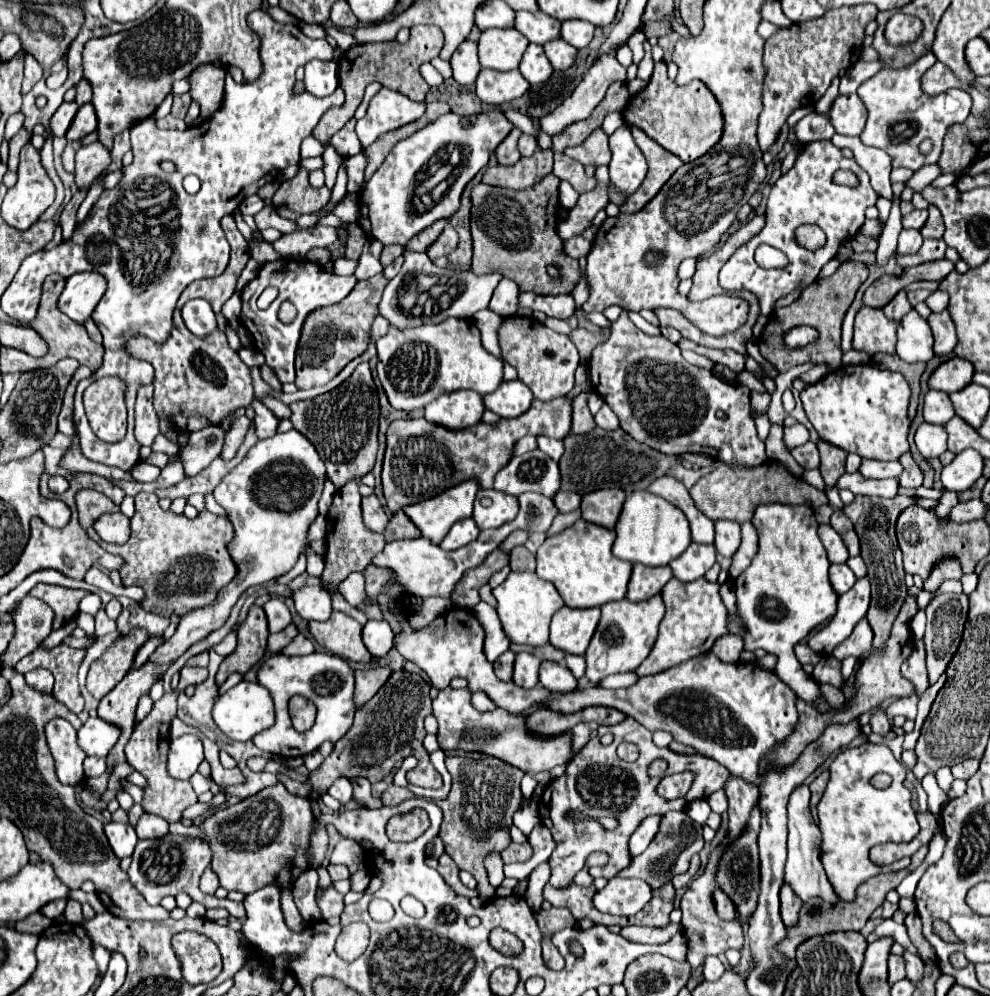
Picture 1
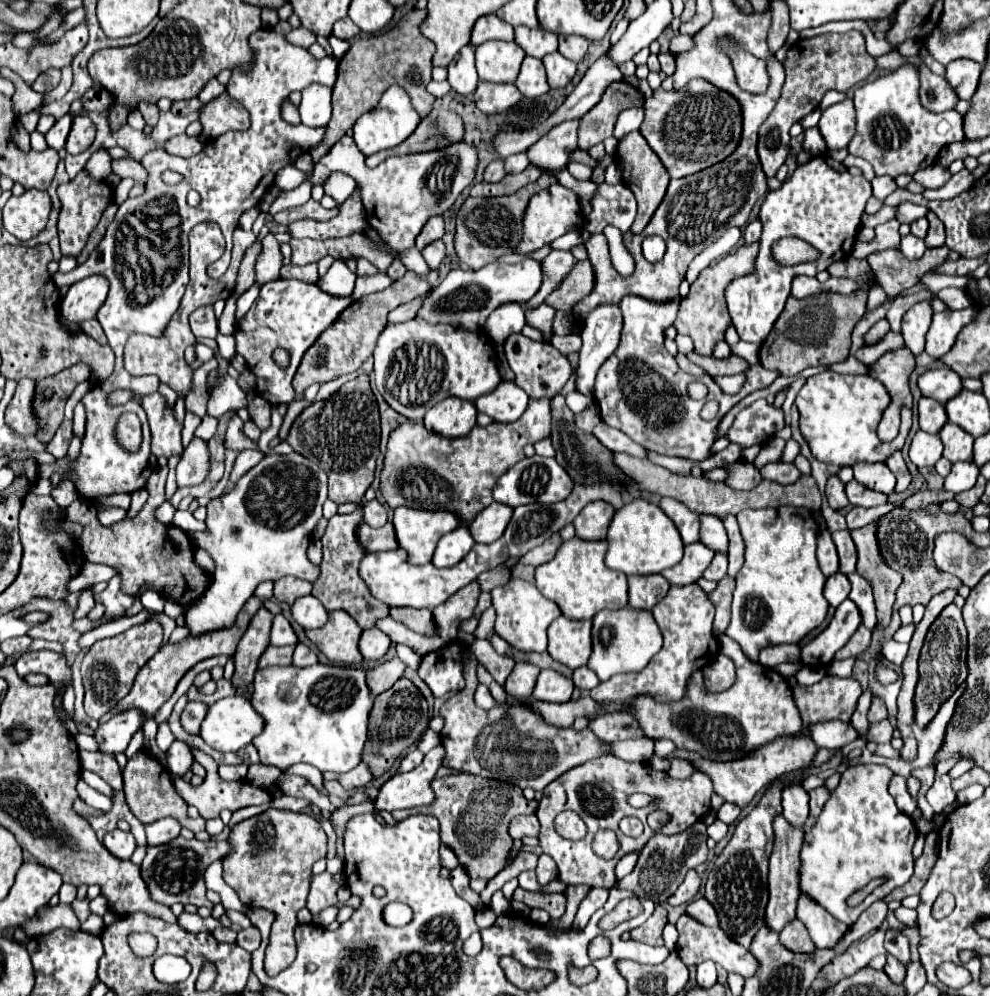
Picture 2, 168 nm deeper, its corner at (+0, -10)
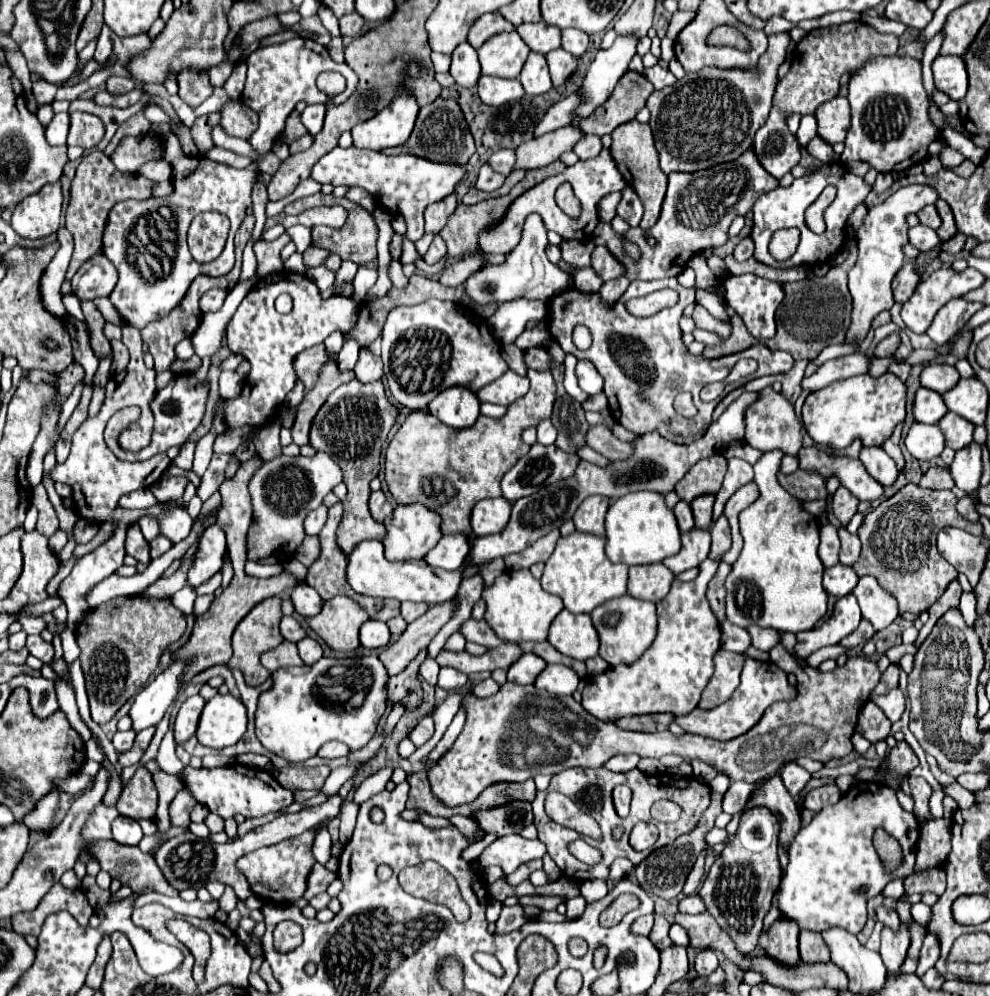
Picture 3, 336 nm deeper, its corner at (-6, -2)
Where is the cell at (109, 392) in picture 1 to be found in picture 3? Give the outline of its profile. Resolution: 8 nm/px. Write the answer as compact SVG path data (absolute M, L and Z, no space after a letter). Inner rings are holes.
M185 372L185 374L177 374L165 390L159 390L155 394L155 398L151 400L151 410L155 414L155 430L153 430L153 442L143 448L139 454L125 454L121 448L115 450L113 454L119 460L127 460L127 462L137 462L137 460L149 460L153 454L159 452L167 452L171 446L181 446L187 442L187 438L197 430L197 426L203 420L205 414L205 402L209 396L209 382L199 382L195 372Z

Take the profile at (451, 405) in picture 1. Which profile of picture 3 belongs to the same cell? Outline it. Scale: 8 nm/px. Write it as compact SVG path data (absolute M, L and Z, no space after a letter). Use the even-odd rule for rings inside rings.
M451 386L429 402L429 412L451 428L469 428L479 416L479 398L465 386Z

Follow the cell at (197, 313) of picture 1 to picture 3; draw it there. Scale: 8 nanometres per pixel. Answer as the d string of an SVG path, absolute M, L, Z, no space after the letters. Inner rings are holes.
M209 290L209 292L205 292L201 296L201 302L199 302L201 312L217 312L223 306L225 296L227 296L225 290Z

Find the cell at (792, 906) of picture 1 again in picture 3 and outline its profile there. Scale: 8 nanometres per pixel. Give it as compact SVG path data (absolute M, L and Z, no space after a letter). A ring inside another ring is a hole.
M803 930L799 936L799 952L801 960L815 964L815 962L829 962L829 948L825 940L819 934L809 934L809 930Z

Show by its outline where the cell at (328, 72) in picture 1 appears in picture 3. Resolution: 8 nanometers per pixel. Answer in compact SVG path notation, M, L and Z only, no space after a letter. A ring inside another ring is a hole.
M311 104L301 114L301 122L311 136L315 136L321 130L323 118L325 118L325 104Z

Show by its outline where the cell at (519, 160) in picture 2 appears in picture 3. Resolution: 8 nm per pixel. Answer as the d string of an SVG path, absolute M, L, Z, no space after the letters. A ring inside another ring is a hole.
M499 150L487 160L487 164L493 168L493 172L499 172L503 176L509 176L509 172L513 168L513 162L515 162L515 152L513 150Z

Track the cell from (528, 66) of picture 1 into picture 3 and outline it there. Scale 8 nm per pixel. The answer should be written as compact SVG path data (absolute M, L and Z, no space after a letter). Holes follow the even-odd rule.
M531 52L519 74L519 82L523 84L523 88L529 96L545 94L551 88L551 78L549 78L545 56Z

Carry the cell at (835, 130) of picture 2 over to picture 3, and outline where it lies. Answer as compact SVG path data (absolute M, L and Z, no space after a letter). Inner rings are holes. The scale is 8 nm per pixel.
M837 96L815 110L817 118L817 136L827 144L843 142L849 130L849 102L843 96Z

